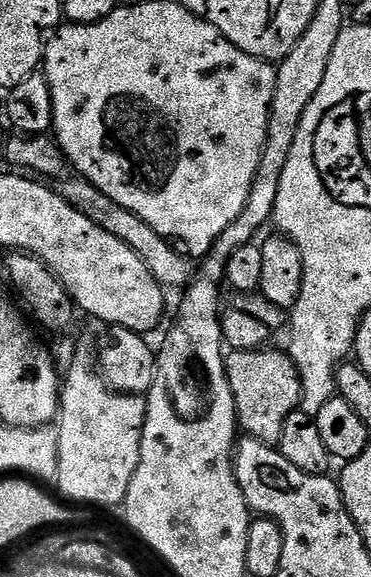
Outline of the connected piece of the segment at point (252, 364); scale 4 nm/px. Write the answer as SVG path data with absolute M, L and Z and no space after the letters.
M271 346L253 348L249 352L231 350L225 359L240 429L250 439L278 445L281 430L285 430L285 418L296 412L303 399L303 377L298 366L286 351L274 352Z

